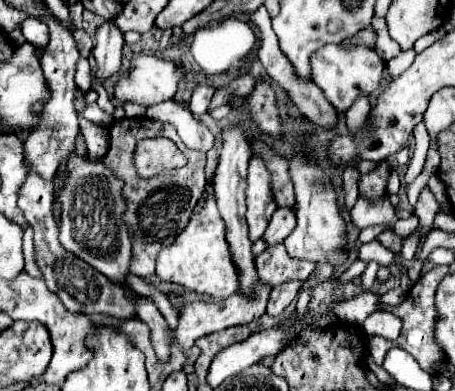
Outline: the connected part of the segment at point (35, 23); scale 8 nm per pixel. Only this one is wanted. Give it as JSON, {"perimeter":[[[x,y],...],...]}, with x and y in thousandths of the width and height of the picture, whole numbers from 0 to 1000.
{"perimeter":[[[75,43],[48,59],[48,90],[79,125],[97,125],[101,105],[110,105],[110,79],[101,74],[101,59],[92,59],[88,49],[75,49]]]}

